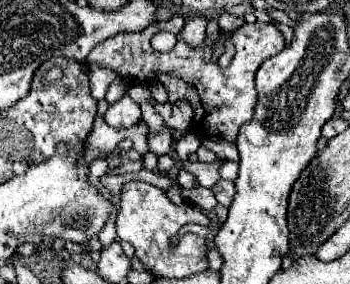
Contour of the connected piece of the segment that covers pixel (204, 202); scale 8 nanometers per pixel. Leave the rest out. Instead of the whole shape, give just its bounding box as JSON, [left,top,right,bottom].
[181,188,220,229]

